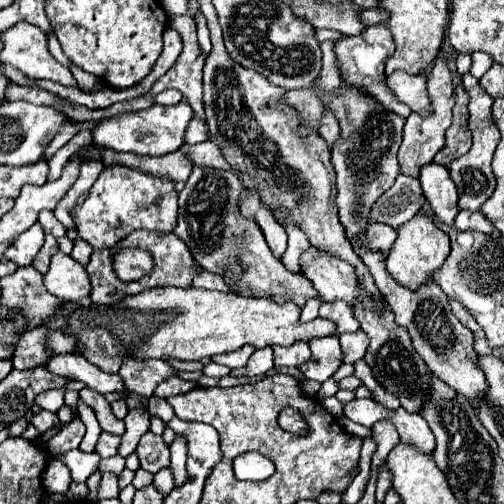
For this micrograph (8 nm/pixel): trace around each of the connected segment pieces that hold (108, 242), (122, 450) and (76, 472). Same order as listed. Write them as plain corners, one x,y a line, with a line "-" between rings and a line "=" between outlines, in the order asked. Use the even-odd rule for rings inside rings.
111,165
105,167
105,171
97,177
83,205
73,209
73,221
79,237
83,237
95,249
113,249
117,241
141,227
147,231
171,233
177,221
177,191
173,181
165,177
149,177
147,173
123,165
-
79,221
85,225
85,229
79,229
=
145,407
131,409
123,421
125,421
125,433
119,447
119,455
127,457
129,453
135,451
141,435
149,431
149,411
=
79,449
59,455
59,459
69,467
75,483
85,483
89,479
89,475
93,475
99,469
99,461
101,461
101,457
97,453
83,453

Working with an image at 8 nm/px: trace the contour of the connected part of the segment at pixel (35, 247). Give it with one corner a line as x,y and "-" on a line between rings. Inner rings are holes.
35,223
33,227
29,227
29,231
25,231
15,239
15,243
5,251
5,257
17,263
19,267
29,267
41,247
43,247
43,229
39,223

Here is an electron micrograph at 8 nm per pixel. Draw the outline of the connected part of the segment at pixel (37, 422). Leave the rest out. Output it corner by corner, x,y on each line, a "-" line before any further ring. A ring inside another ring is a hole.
41,411
41,413
33,415
31,423
37,427
37,431
39,431
39,433
45,433
45,431
47,431
47,429
51,429
53,425
57,425
57,423
59,423
59,419
57,419
57,413

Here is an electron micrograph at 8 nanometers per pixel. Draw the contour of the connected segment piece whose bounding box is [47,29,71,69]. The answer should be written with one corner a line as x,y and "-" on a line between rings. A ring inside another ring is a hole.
51,29
51,33
47,36
47,44
48,44
48,49
51,55
63,66
67,67
69,69
71,65
71,61
68,59
68,57
65,55
63,52
57,37
55,33
53,33
53,29

